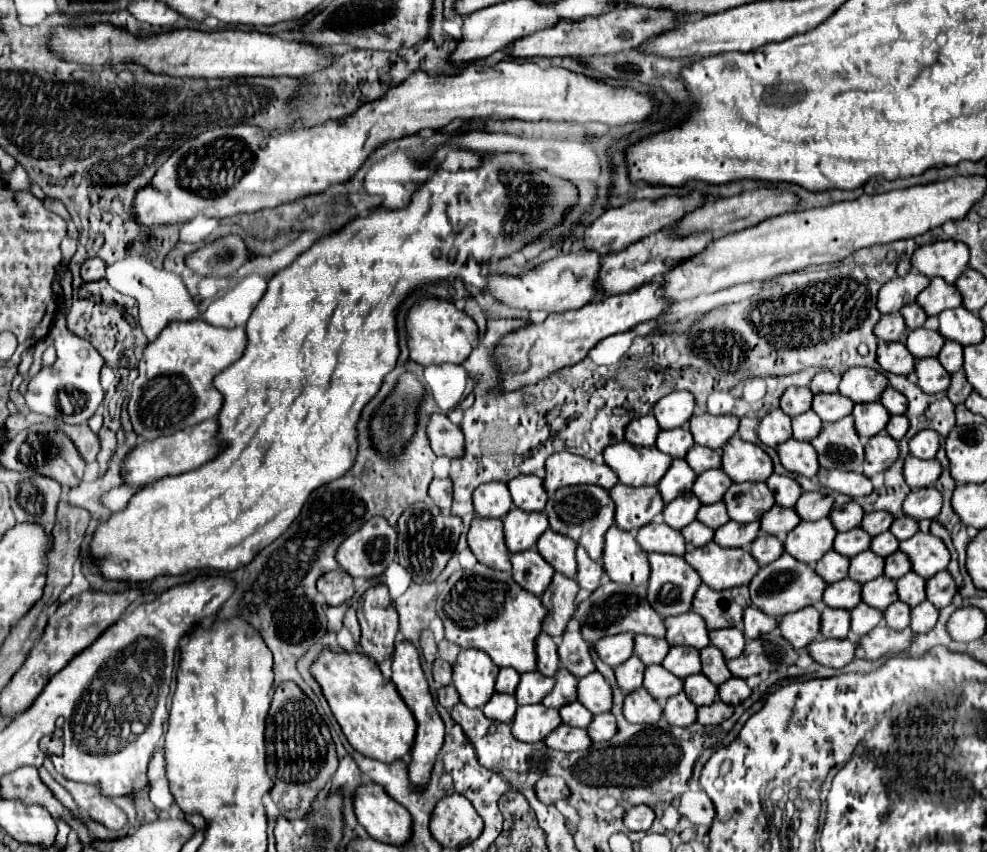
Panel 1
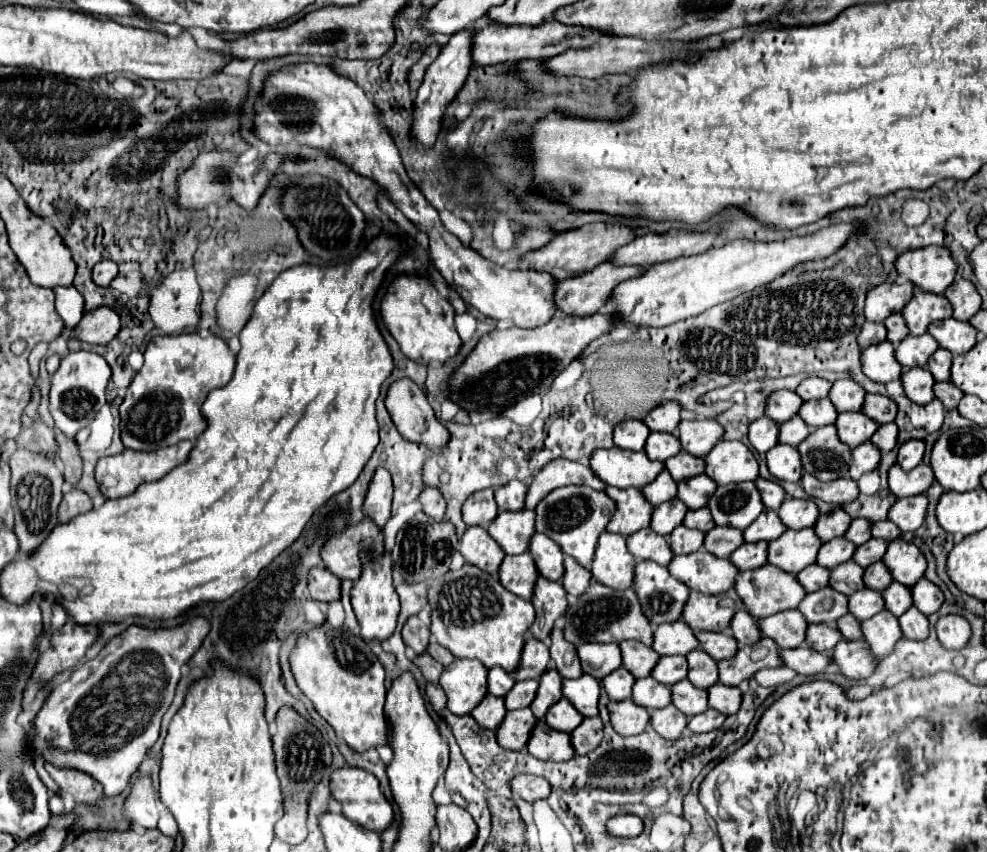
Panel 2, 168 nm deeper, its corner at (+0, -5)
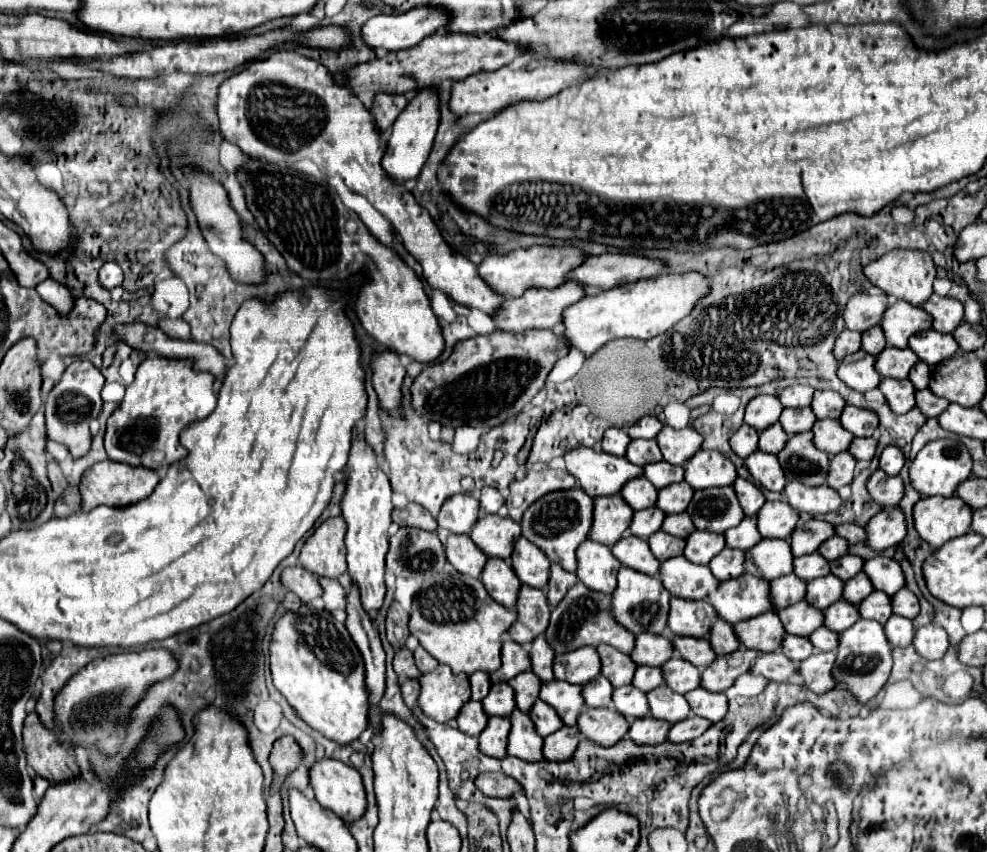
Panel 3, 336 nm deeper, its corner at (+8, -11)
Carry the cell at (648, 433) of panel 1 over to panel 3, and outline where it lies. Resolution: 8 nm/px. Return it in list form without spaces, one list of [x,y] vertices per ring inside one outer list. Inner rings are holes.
[[[608,429],[604,433],[604,439],[602,439],[602,449],[610,455],[624,455],[626,453],[626,447],[630,443],[630,437],[624,429]]]

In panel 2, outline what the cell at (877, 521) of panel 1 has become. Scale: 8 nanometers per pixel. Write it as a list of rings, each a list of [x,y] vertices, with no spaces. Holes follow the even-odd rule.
[[[854,519],[844,537],[856,545],[864,545],[872,537],[870,529],[872,529],[872,523],[868,523],[868,519]]]

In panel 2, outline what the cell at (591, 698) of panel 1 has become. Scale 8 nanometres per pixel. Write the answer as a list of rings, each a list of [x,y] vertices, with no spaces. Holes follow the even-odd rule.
[[[582,675],[580,679],[564,679],[562,691],[564,691],[564,697],[584,717],[596,717],[598,715],[600,683],[592,675]]]

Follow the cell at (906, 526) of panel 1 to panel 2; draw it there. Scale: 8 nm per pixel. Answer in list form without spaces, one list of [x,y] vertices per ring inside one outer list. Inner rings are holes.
[[[888,519],[878,521],[878,523],[872,523],[872,537],[880,537],[880,539],[890,543],[890,541],[900,537],[900,529],[896,525],[892,525]]]

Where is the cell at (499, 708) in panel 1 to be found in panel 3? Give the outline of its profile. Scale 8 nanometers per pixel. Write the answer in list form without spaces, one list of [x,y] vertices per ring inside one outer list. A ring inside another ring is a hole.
[[[468,701],[460,709],[460,713],[456,717],[456,723],[458,723],[458,729],[462,733],[468,733],[468,735],[474,735],[476,737],[486,727],[488,715],[484,715],[484,709],[482,709],[482,705],[478,701]]]

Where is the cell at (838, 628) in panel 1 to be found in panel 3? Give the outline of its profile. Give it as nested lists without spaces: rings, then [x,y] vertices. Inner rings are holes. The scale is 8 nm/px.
[[[784,635],[780,649],[792,663],[800,663],[806,657],[810,657],[810,653],[812,653],[810,641],[806,637],[796,637],[796,635]]]

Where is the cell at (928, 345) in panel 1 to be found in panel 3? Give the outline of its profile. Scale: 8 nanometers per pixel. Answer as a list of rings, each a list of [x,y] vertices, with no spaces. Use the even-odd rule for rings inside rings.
[[[886,347],[876,355],[874,369],[878,371],[880,377],[892,377],[892,379],[906,379],[908,371],[912,365],[918,361],[916,353],[912,349],[896,349],[896,347]]]

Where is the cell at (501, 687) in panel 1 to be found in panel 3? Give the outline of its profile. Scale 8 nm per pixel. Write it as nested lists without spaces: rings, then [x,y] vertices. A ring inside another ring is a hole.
[[[476,671],[476,673],[472,673],[468,679],[470,679],[470,689],[472,689],[470,699],[472,699],[472,701],[482,701],[482,699],[486,697],[488,689],[490,689],[488,673],[484,673],[484,671]]]

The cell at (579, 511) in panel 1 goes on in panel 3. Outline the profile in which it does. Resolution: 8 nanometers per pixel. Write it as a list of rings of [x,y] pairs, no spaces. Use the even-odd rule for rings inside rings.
[[[578,485],[566,491],[552,491],[534,501],[522,517],[522,535],[546,553],[552,563],[558,563],[566,571],[576,571],[576,547],[588,539],[592,525],[592,497],[588,497]]]

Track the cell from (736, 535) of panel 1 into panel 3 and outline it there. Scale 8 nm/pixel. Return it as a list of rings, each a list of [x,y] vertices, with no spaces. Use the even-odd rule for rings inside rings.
[[[694,531],[694,533],[686,539],[684,557],[686,557],[688,561],[692,561],[692,563],[708,565],[708,563],[712,561],[712,557],[716,557],[724,547],[726,547],[724,535],[708,533],[708,531]]]

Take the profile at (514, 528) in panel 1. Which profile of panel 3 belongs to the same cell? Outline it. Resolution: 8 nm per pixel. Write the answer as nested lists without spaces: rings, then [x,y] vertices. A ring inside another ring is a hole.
[[[482,515],[472,527],[470,537],[488,557],[508,559],[520,537],[520,523],[510,517]]]

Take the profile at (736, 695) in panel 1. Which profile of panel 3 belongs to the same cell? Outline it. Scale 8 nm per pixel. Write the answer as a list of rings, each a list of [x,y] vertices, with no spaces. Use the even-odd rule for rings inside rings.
[[[702,687],[694,689],[692,693],[686,693],[686,701],[694,715],[708,719],[712,723],[720,721],[728,711],[728,699],[724,693],[710,693]]]

